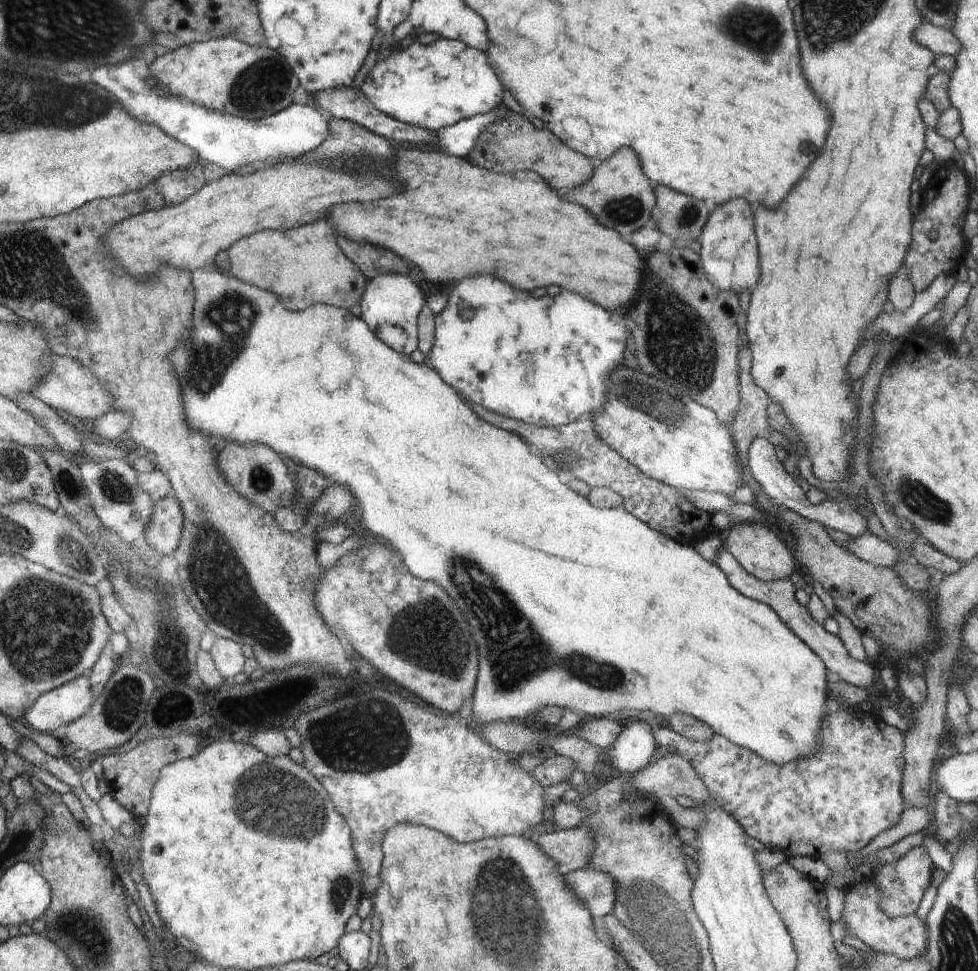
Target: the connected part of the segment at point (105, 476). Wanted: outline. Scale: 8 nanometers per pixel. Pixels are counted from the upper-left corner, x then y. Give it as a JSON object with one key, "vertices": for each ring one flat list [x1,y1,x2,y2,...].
{"vertices":[[88,459,86,463,78,465,78,470,88,490,90,504,101,524,105,528,110,528,112,532,120,534,120,538,125,542,144,543,155,502,148,498,146,492,138,488,136,471,132,465,125,460,102,459,95,462]]}

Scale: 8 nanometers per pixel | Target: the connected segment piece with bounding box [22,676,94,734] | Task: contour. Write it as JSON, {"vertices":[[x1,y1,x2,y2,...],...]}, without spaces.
{"vertices":[[79,677,42,694,26,710,22,722,36,732,58,734,62,728,80,719,93,703,88,677]]}

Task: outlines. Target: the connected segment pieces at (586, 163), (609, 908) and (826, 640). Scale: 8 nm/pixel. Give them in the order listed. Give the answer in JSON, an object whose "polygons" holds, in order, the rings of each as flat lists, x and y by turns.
{"polygons":[[[514,111,508,112,504,120,498,120,476,138,466,160,498,174,518,171,536,172,550,184,550,188,558,190,559,193,586,184,595,172,588,156,569,148,550,130,545,128,538,130,529,120,529,115,520,115]],[[594,868,574,870,564,876,564,881,592,918,615,912,616,884,606,872]],[[725,548,719,550,717,554,717,560,713,561,714,565,717,565,728,578,728,583,737,592,740,592,747,598,756,600,766,604,776,615,824,662,827,670,838,674,845,684,854,686,855,688,864,688,868,690,874,686,874,667,866,660,856,659,845,650,840,638,837,635,826,632,822,625,818,624,812,616,809,610,801,606,796,600,796,590,790,579,778,580,776,582,764,582,760,581,754,576,744,571,744,568,740,567,740,564,736,562,734,556,727,552]]]}

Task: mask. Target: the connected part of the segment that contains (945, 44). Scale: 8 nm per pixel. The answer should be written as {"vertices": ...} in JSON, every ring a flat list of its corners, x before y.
{"vertices":[[924,20,914,32,914,40,932,50,937,57,941,55,956,56,961,49,960,40,951,30,947,30]]}

